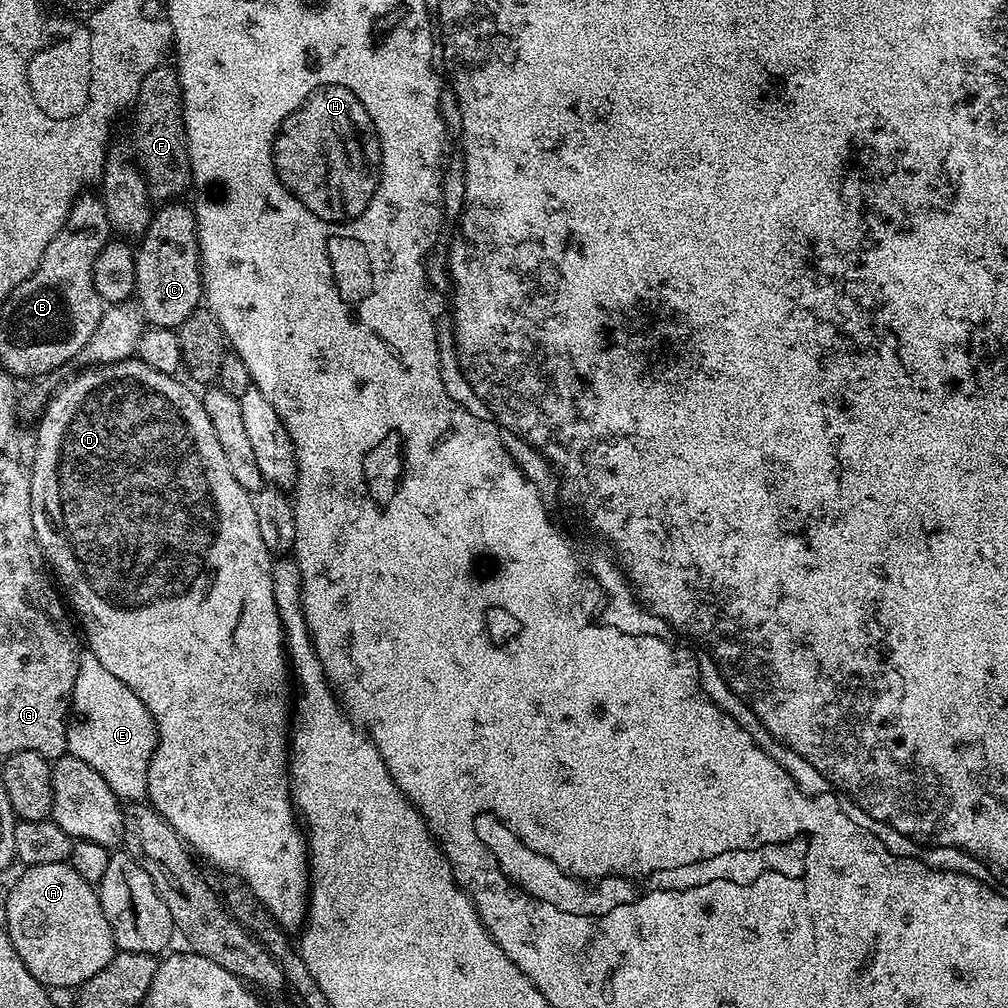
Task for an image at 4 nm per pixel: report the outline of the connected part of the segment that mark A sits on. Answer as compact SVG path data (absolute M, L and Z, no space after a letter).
M46 862L46 866L27 866L23 871L24 873L13 882L12 889L9 890L8 897L4 900L4 920L8 923L6 931L10 942L18 954L18 958L22 958L26 970L30 970L30 974L34 974L36 981L43 984L45 988L49 990L55 990L55 988L79 989L81 984L86 983L90 978L94 978L94 974L98 974L98 970L102 970L108 965L110 958L114 958L118 951L116 939L110 930L110 922L106 922L106 914L102 914L100 893L90 882L86 882L86 878L82 878L82 874L78 874L78 870L74 870L71 863L68 862L62 864Z

